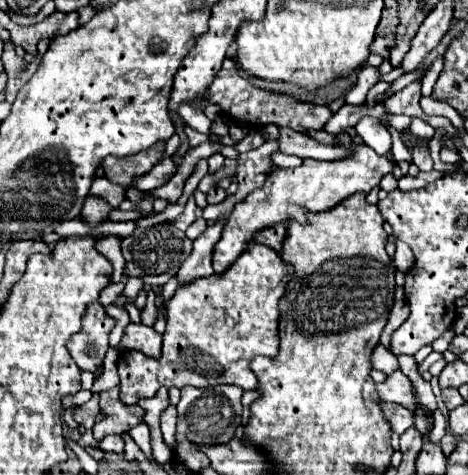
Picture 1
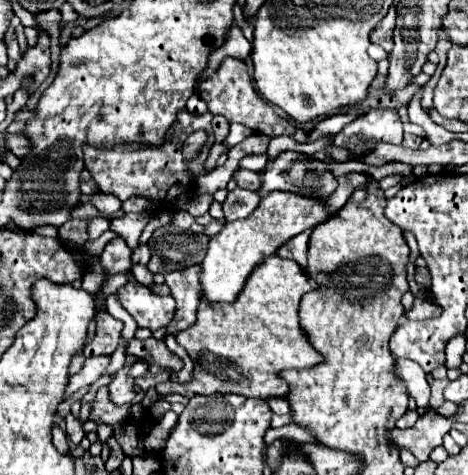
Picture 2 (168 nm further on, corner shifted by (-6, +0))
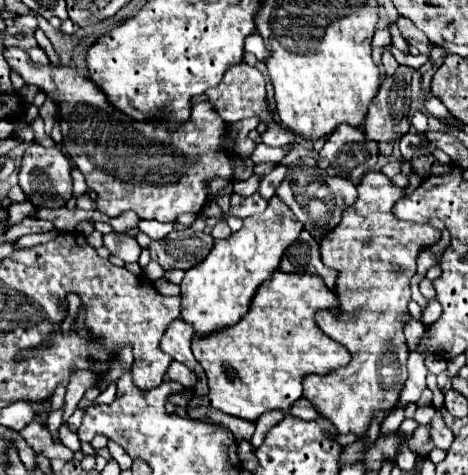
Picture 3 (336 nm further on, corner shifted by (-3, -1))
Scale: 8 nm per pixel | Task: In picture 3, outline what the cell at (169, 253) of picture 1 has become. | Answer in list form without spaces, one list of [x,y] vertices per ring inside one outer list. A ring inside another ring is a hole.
[[[182,230],[170,232],[164,240],[156,240],[150,244],[150,256],[158,262],[164,270],[180,268],[190,270],[192,266],[200,264],[214,246],[214,238],[204,232],[196,230]]]

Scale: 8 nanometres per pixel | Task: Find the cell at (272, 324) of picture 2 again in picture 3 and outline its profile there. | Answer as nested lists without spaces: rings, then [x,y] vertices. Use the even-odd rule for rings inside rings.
[[[276,272],[270,282],[264,282],[256,296],[252,298],[248,314],[230,328],[214,332],[206,338],[192,338],[194,358],[200,362],[208,376],[210,394],[204,398],[192,398],[190,406],[216,408],[224,414],[238,416],[256,422],[268,410],[290,410],[290,406],[302,398],[302,380],[308,374],[328,374],[350,362],[350,352],[346,346],[328,338],[316,324],[314,314],[318,310],[338,312],[338,298],[332,290],[326,290],[320,276],[314,274],[284,274]]]

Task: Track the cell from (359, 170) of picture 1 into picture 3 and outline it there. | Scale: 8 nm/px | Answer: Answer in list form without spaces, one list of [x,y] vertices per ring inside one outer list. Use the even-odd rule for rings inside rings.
[[[274,196],[262,214],[248,216],[238,232],[226,240],[216,240],[208,258],[188,270],[180,282],[180,318],[194,326],[194,336],[214,334],[220,328],[228,328],[244,318],[258,286],[268,282],[280,268],[284,250],[298,238],[300,232],[302,224],[296,220],[292,210]]]

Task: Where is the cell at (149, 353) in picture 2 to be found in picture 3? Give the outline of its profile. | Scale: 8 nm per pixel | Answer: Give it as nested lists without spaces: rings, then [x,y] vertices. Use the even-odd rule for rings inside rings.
[[[172,362],[170,364],[170,368],[166,372],[166,380],[174,380],[174,382],[186,386],[186,388],[194,388],[196,382],[198,382],[198,378],[180,362]]]

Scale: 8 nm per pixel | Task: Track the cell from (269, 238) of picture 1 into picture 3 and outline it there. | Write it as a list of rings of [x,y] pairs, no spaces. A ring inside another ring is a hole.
[[[306,230],[300,232],[298,242],[286,250],[280,270],[288,274],[316,274],[330,290],[336,290],[336,270],[320,262],[320,246]]]

